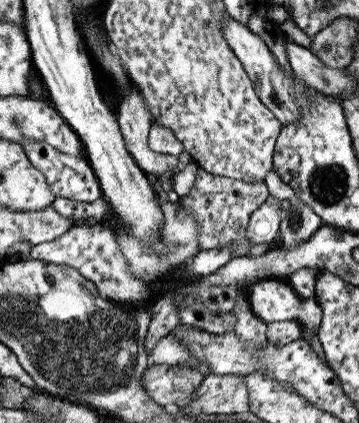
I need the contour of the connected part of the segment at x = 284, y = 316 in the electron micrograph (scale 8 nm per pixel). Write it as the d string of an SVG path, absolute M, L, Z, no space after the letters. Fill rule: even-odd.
M261 281L261 283L255 283L251 287L251 295L247 297L249 301L249 309L255 317L259 317L261 321L265 323L273 323L273 321L295 321L295 323L301 323L301 319L309 319L309 333L315 331L319 325L321 325L321 319L323 319L323 309L319 307L317 299L311 297L311 299L301 299L287 281Z

